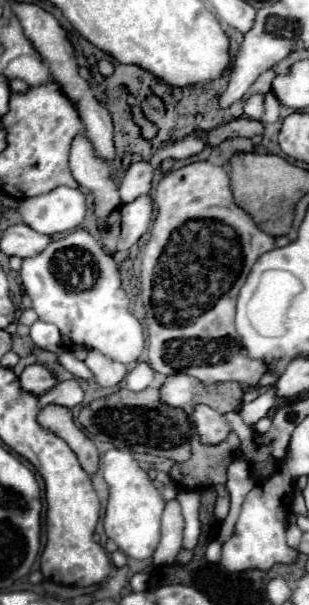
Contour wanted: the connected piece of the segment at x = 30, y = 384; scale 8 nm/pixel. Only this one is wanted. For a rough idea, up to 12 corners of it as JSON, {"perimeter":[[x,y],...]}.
{"perimeter":[[40,364],[20,374],[20,388],[40,396],[56,384],[50,370]]}

